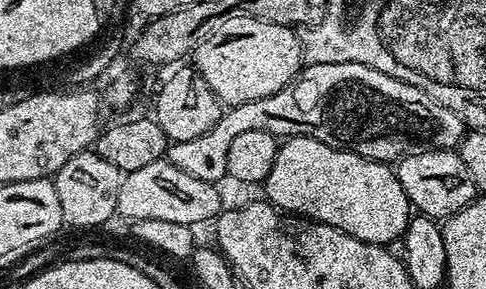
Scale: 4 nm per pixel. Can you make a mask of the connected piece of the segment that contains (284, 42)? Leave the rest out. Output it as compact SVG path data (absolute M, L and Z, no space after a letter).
M227 16L219 23L218 29L209 33L204 42L200 42L193 50L192 64L208 82L210 89L223 105L233 106L244 102L256 102L256 98L268 98L276 94L291 80L301 73L304 67L302 40L293 27L284 24L273 24L267 20L257 20L255 16Z

